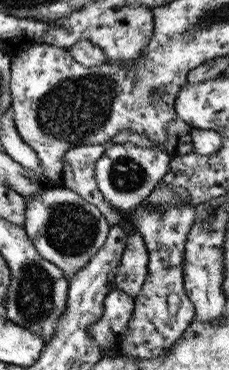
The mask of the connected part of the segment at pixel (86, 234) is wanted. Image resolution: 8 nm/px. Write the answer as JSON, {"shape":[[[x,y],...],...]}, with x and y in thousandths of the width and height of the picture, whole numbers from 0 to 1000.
{"shape":[[[266,500],[183,508],[166,530],[118,532],[105,616],[157,665],[162,681],[249,724],[262,724],[293,757],[310,757],[345,727],[362,724],[410,684],[450,662],[489,600],[415,554],[362,541],[345,524]]]}

